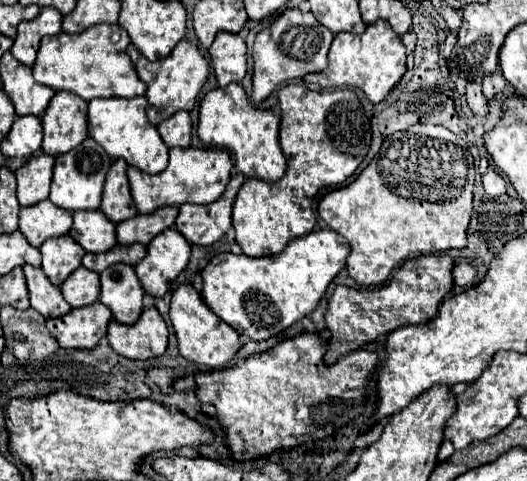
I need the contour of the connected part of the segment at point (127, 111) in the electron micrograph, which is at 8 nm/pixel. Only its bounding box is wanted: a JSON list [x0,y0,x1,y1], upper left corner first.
[88,96,168,174]

